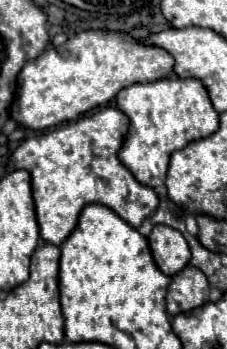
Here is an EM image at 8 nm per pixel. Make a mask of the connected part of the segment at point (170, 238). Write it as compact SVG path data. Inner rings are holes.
M154 226L152 234L148 236L148 242L156 266L166 276L178 274L190 262L188 242L178 230L170 226Z

